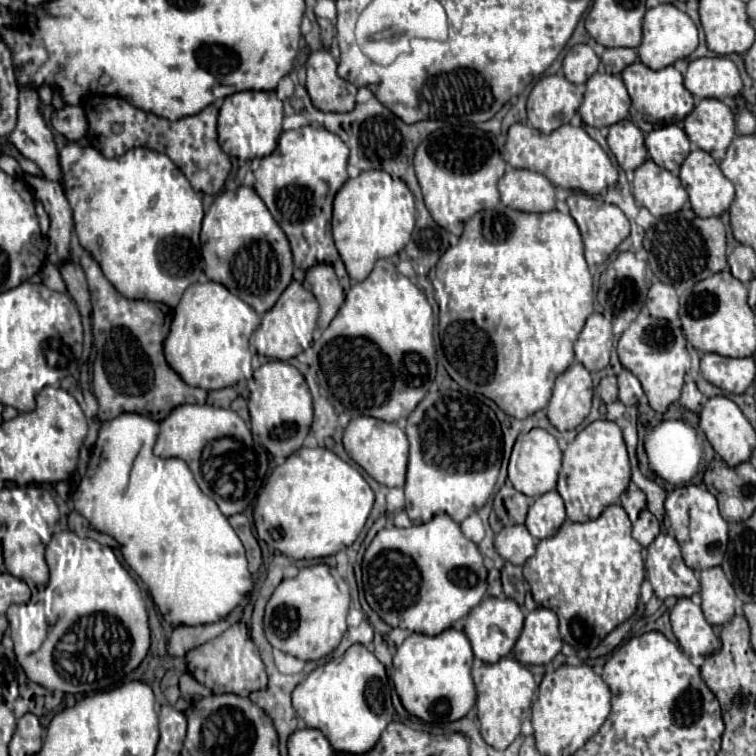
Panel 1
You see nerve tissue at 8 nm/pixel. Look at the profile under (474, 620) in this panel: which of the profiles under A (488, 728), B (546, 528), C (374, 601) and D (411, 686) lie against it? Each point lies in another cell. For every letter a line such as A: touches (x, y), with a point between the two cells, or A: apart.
A: touches (495, 662)
B: apart
C: touches (475, 606)
D: touches (470, 644)

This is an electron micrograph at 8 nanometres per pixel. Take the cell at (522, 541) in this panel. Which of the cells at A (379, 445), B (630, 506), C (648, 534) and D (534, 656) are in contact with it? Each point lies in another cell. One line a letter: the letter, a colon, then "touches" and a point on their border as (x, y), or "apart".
A: apart
B: apart
C: apart
D: apart

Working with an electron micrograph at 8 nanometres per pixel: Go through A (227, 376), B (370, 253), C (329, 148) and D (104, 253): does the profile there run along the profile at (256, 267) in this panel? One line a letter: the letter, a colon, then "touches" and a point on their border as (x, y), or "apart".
A: touches (230, 292)
B: apart
C: touches (275, 222)
D: touches (200, 254)

